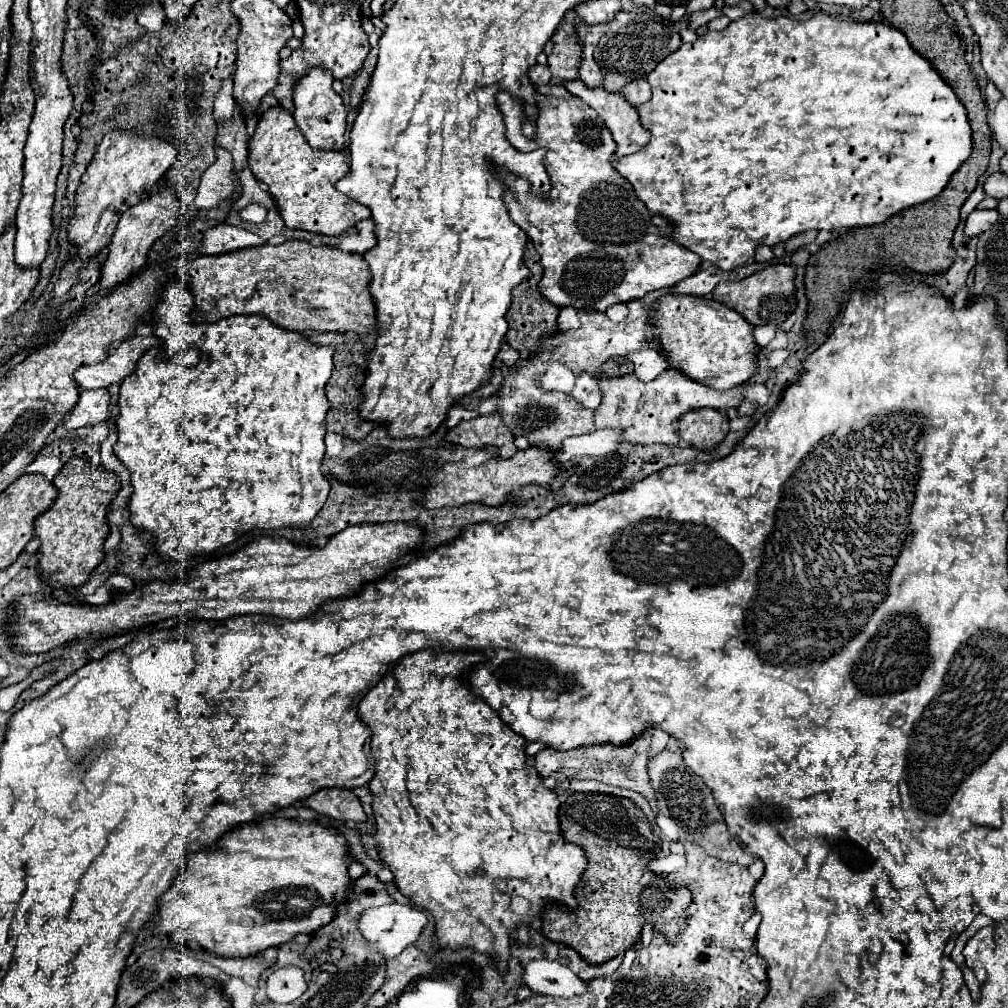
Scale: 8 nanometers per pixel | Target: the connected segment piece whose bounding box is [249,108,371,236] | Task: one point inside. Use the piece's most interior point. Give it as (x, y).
(301, 180)

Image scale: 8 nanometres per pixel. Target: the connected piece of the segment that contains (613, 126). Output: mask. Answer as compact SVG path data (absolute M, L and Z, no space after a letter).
M581 80L567 82L565 88L587 102L611 130L613 140L617 142L615 158L623 158L627 154L637 152L651 140L651 132L647 132L641 122L637 108L633 108L623 94L611 94L603 88L587 88Z

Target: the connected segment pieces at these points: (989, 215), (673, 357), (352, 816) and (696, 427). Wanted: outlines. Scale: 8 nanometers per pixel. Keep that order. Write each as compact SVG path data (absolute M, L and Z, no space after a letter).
M973 210L967 218L967 224L965 224L965 234L967 236L977 236L985 230L989 230L999 218L999 212L997 210Z
M667 294L653 304L657 338L671 362L671 368L715 390L729 390L755 376L759 346L753 338L753 326L725 304L701 296Z
M323 788L311 794L305 800L305 806L341 824L365 822L365 812L361 808L359 798L351 790L345 790L345 788Z
M711 408L691 410L679 420L679 436L703 452L713 452L729 432L729 418Z

